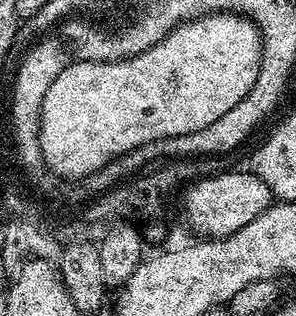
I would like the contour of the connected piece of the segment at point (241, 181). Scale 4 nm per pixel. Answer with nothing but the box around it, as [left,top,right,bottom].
[183,169,273,239]

